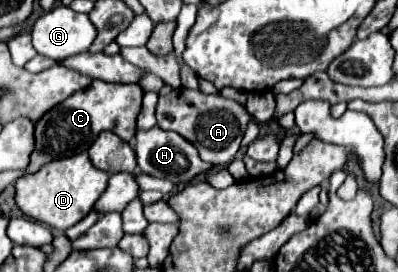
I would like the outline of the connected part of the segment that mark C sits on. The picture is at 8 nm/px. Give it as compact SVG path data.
M94 79L90 87L70 95L36 123L36 147L26 171L36 173L42 165L54 159L84 153L86 143L90 147L100 131L112 131L124 141L130 141L136 133L136 117L142 109L142 95L144 91L136 83L108 83Z

